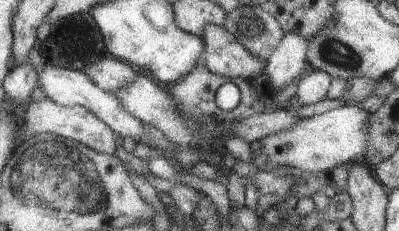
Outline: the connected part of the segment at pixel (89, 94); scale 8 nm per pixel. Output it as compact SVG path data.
M44 65L39 74L39 83L44 96L66 107L84 106L104 122L116 135L129 137L132 141L141 143L144 136L144 124L132 114L127 114L117 97L107 91L100 91L85 71Z

